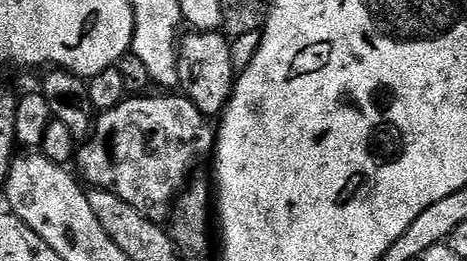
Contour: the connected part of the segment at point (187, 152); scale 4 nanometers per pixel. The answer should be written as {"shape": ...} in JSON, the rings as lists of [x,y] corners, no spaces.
{"shape":[[[175,94],[152,95],[149,99],[129,97],[114,109],[99,112],[91,135],[79,144],[74,160],[75,166],[80,166],[79,178],[89,188],[122,197],[122,201],[126,201],[126,205],[134,205],[142,217],[158,224],[167,220],[176,196],[185,190],[192,163],[198,162],[203,155],[211,156],[214,151],[213,124],[211,127],[208,124],[211,122],[183,94]]]}

